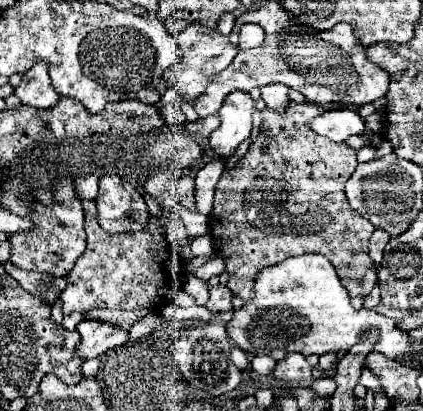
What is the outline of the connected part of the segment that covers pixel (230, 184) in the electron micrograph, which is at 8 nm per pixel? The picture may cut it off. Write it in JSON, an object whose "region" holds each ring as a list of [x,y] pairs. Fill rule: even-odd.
{"region":[[[292,102],[290,115],[286,119],[276,117],[270,109],[262,111],[262,127],[270,133],[270,137],[258,137],[248,153],[238,161],[238,165],[226,173],[222,173],[216,183],[214,209],[210,213],[210,235],[214,241],[214,249],[222,255],[226,263],[226,273],[230,275],[230,289],[246,303],[254,299],[252,281],[264,267],[272,267],[288,259],[290,255],[306,255],[318,253],[334,263],[334,269],[346,289],[352,295],[352,305],[362,307],[366,295],[376,287],[376,265],[368,255],[368,241],[374,233],[374,225],[352,211],[350,203],[344,195],[344,183],[350,179],[356,161],[356,149],[348,143],[334,143],[326,137],[312,131],[310,122],[313,118],[324,114],[326,110],[318,105],[298,105]]]}

